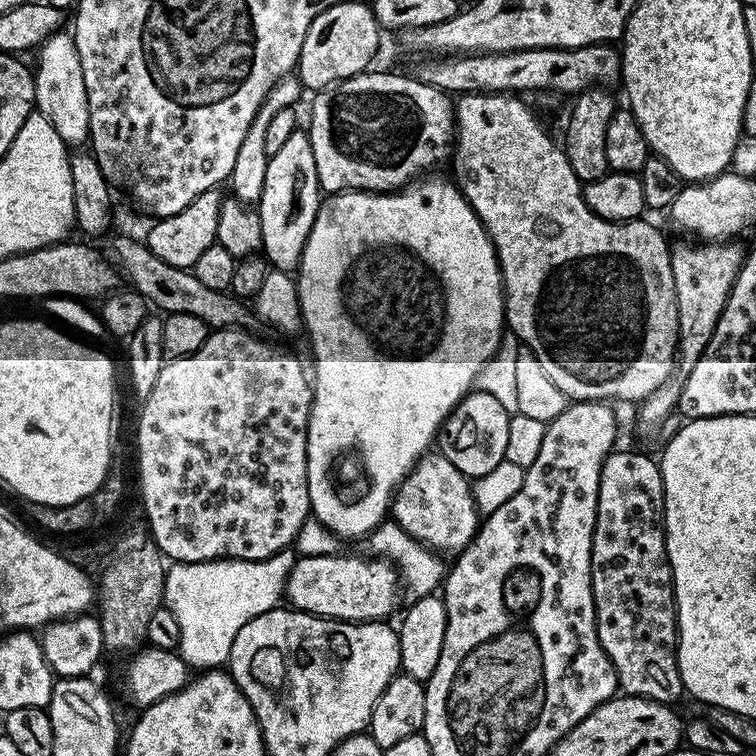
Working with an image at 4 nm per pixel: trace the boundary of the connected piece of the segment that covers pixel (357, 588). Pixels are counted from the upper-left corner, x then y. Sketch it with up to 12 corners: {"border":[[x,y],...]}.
{"border":[[300,556],[286,580],[297,611],[387,619],[399,573],[383,558]]}

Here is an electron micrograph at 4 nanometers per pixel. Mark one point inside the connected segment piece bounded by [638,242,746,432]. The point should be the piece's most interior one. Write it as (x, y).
(704, 273)

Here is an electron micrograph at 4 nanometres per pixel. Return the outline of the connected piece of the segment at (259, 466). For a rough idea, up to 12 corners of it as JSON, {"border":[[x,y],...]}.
{"border":[[209,331],[143,397],[169,561],[260,560],[310,518],[312,382]]}

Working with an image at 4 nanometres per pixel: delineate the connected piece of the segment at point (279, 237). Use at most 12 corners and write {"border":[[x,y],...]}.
{"border":[[307,131],[268,157],[262,255],[299,269],[322,189]]}

